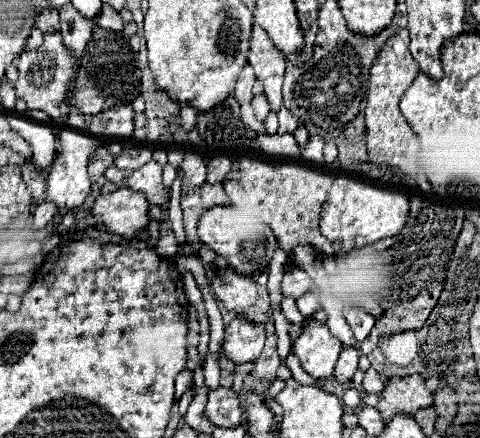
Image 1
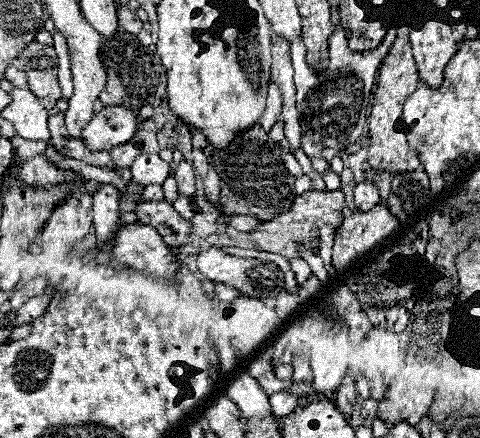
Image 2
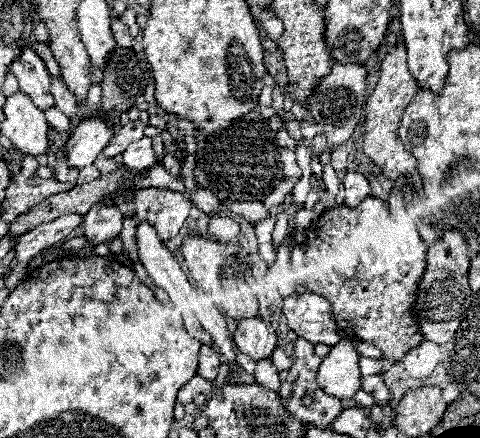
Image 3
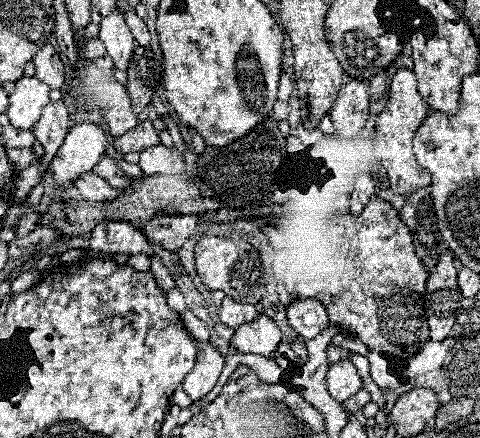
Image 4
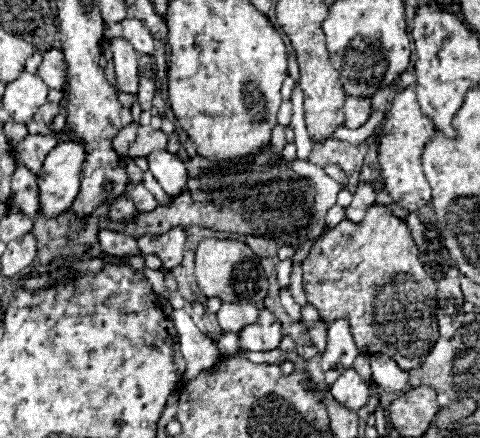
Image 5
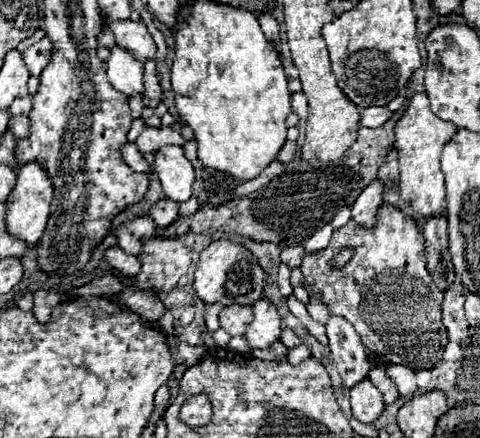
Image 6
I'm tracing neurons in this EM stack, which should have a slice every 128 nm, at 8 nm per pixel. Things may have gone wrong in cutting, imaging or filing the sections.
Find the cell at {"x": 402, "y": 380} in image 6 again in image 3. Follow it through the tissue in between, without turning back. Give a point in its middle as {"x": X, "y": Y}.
{"x": 370, "y": 367}

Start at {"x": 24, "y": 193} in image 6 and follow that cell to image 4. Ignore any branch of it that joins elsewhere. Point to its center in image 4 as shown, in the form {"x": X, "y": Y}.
{"x": 84, "y": 145}

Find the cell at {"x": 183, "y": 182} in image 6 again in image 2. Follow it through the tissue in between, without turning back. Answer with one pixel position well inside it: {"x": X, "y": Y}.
{"x": 152, "y": 169}

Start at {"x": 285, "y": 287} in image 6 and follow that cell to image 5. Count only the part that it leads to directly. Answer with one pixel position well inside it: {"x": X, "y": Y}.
{"x": 284, "y": 269}

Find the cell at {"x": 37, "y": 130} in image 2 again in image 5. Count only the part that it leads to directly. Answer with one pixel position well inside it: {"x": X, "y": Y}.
{"x": 28, "y": 93}

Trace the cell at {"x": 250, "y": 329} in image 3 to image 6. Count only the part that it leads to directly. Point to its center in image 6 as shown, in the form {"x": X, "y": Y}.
{"x": 267, "y": 326}

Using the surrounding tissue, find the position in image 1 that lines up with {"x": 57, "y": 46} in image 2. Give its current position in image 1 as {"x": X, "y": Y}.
{"x": 56, "y": 56}

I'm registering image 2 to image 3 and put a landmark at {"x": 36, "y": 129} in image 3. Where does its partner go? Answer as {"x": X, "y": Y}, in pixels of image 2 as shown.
{"x": 41, "y": 111}

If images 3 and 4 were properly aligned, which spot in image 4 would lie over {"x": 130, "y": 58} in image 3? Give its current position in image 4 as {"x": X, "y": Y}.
{"x": 140, "y": 46}

